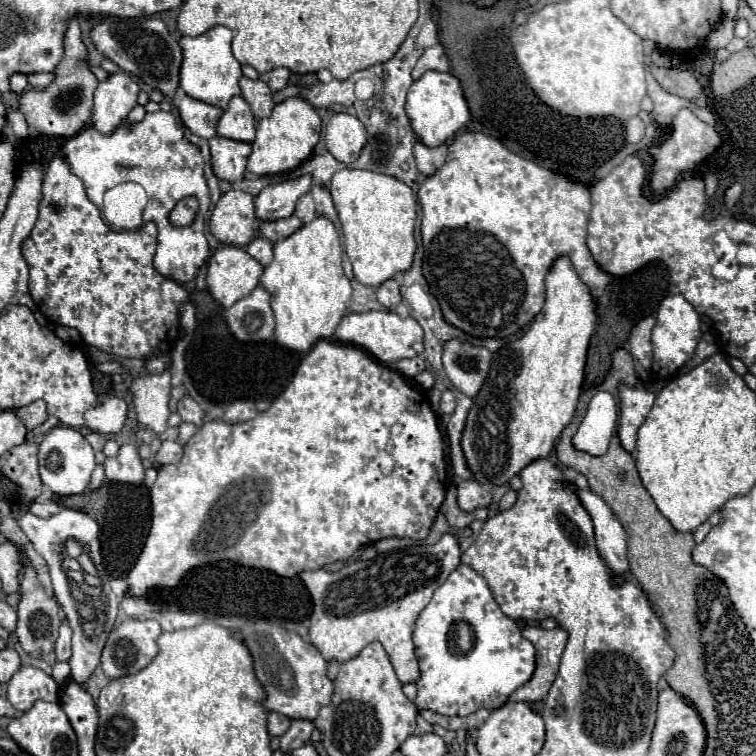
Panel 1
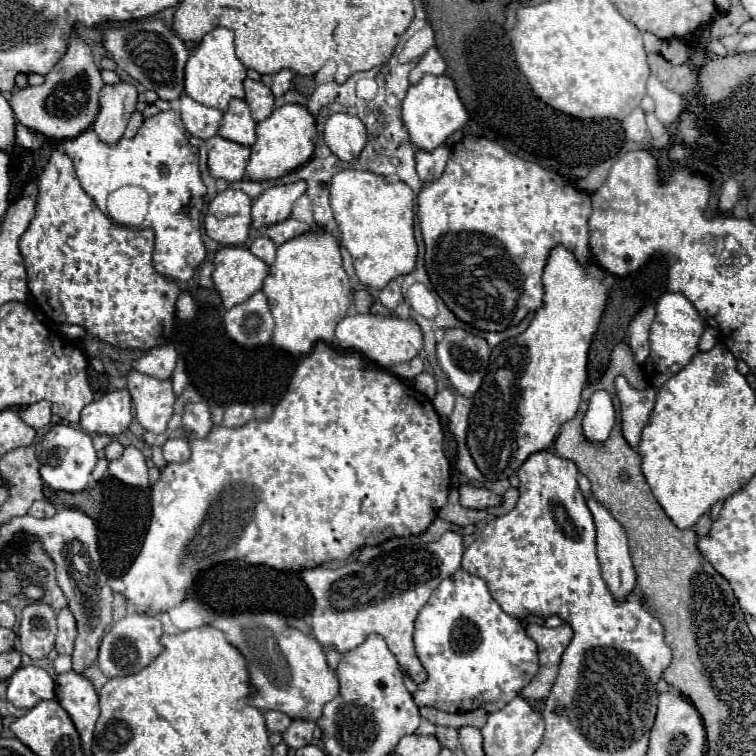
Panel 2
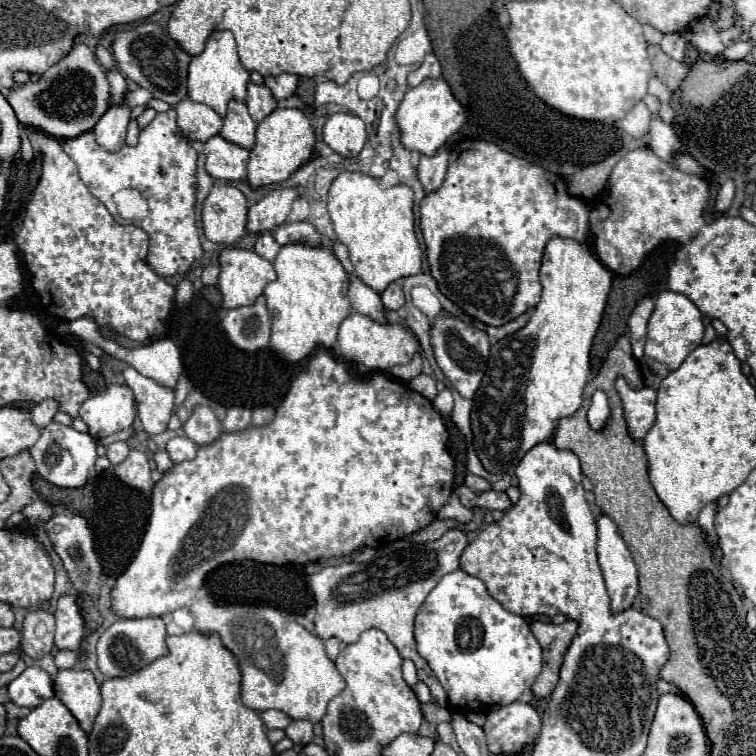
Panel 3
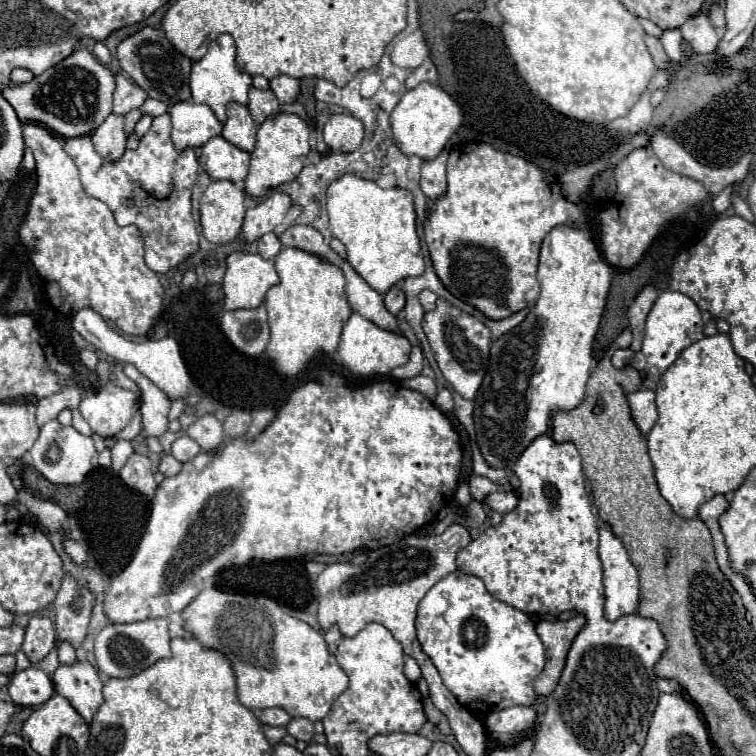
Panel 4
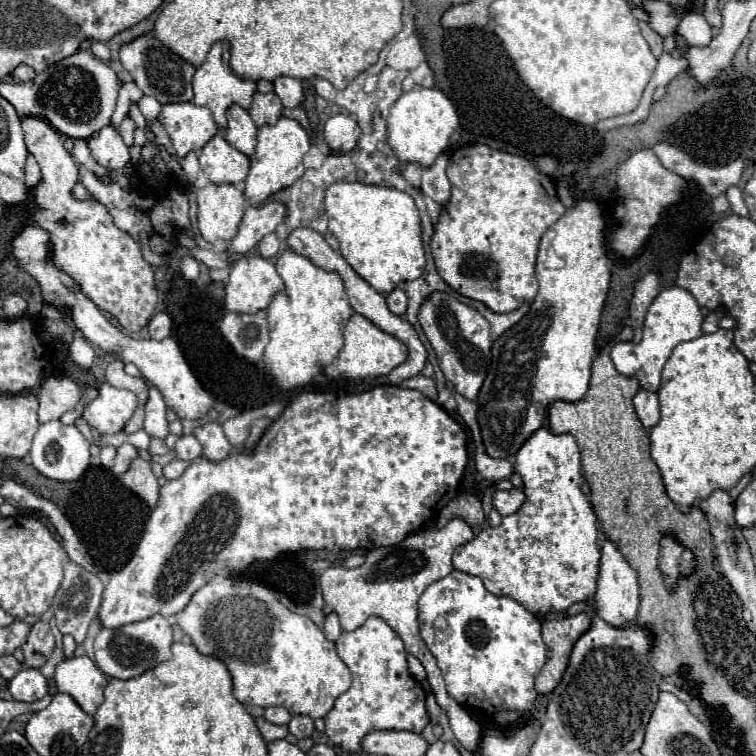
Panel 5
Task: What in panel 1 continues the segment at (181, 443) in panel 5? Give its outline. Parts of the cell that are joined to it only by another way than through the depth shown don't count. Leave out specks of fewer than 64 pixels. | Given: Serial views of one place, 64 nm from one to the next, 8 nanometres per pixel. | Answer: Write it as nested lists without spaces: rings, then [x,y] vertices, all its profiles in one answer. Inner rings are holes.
[[[166,440],[162,442],[160,446],[160,452],[156,454],[156,460],[160,464],[170,464],[170,462],[180,462],[184,454],[184,446],[180,442],[174,442],[174,440]]]

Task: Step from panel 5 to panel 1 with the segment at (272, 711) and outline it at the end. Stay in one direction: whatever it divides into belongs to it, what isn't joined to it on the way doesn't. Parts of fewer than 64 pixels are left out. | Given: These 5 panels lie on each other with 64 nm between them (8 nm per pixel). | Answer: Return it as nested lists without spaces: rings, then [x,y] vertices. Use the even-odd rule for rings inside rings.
[[[268,712],[268,732],[270,736],[282,736],[288,726],[290,726],[290,718],[284,716],[284,714],[278,714],[278,712]]]

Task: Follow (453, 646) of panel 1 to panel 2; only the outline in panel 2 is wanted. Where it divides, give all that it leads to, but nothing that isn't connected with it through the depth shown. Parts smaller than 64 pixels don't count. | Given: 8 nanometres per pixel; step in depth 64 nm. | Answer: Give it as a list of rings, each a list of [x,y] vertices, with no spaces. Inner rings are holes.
[[[456,570],[432,592],[416,618],[416,654],[428,670],[428,680],[418,684],[414,700],[418,706],[432,706],[464,714],[484,708],[496,712],[538,674],[538,648],[518,618],[508,616],[490,596],[482,578]]]

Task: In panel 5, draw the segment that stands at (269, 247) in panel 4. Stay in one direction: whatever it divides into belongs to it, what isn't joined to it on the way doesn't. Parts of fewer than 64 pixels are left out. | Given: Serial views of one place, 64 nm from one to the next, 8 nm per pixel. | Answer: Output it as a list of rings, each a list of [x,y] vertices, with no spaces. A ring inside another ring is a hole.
[[[268,234],[262,238],[262,242],[258,244],[258,252],[262,258],[272,258],[278,254],[278,248],[280,248],[280,240],[276,234]]]

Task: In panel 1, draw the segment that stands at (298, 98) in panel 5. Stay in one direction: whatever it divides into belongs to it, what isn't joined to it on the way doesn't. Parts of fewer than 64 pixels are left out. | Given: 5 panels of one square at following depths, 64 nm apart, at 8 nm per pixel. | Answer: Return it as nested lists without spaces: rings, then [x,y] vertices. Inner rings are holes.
[[[276,68],[276,70],[270,70],[270,72],[260,76],[260,80],[266,82],[272,92],[282,90],[288,84],[288,78],[290,78],[290,70],[288,68]]]

